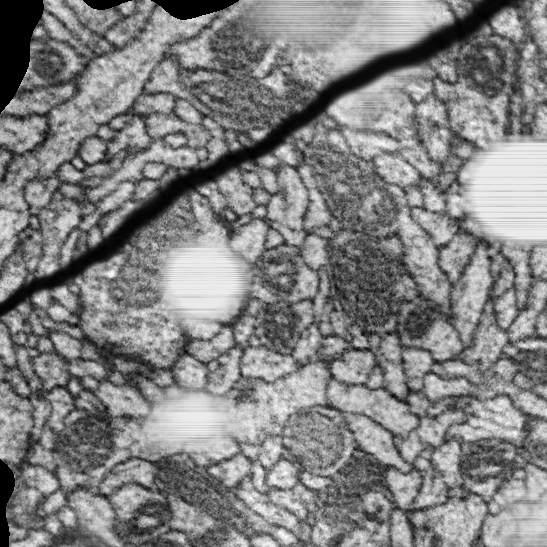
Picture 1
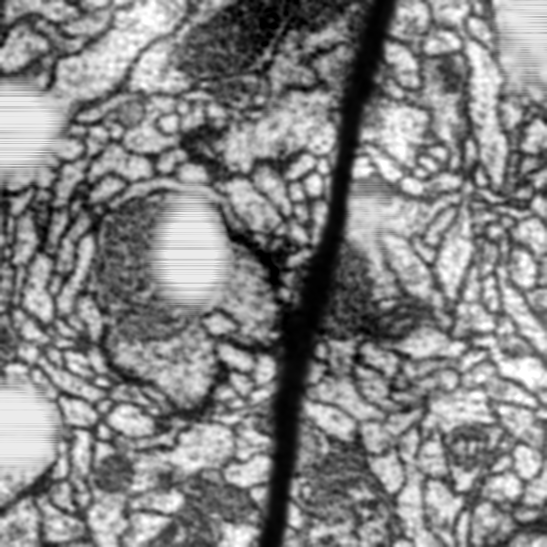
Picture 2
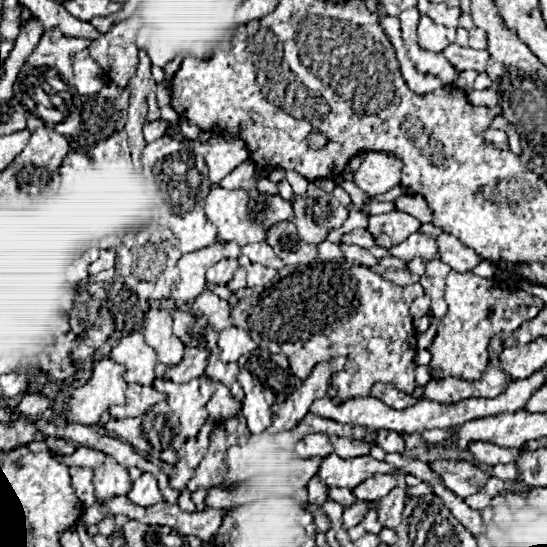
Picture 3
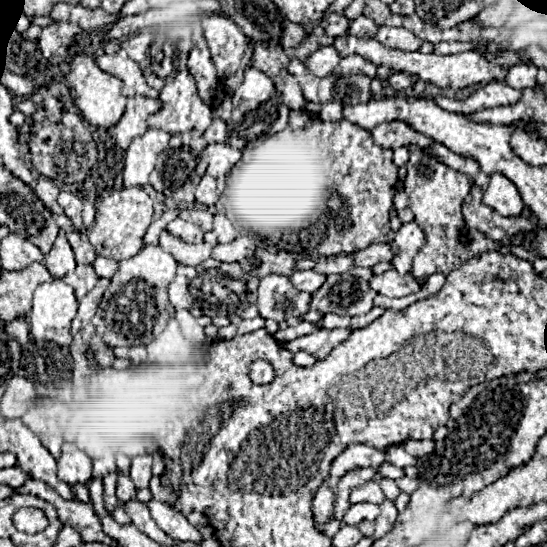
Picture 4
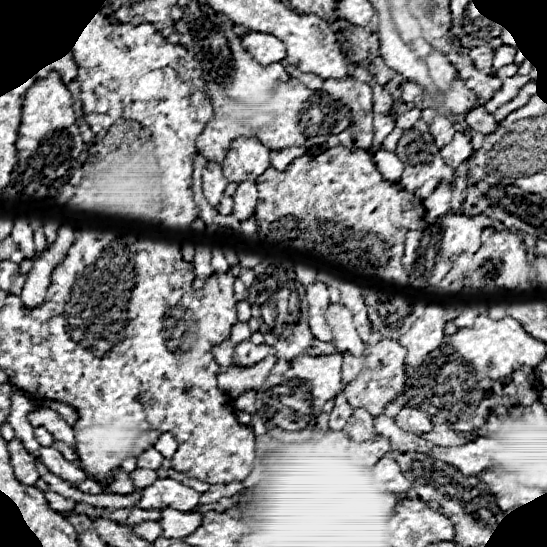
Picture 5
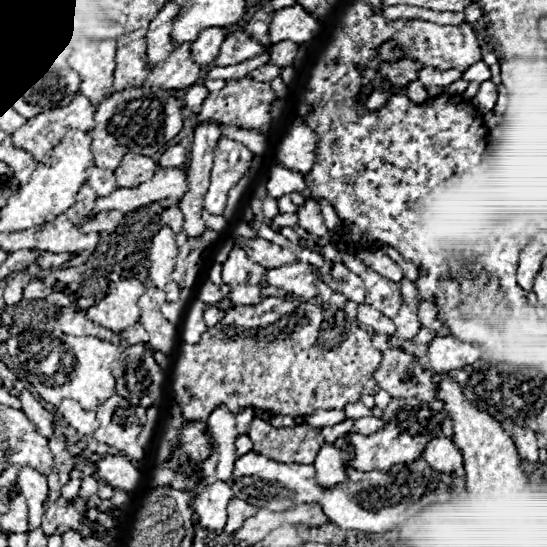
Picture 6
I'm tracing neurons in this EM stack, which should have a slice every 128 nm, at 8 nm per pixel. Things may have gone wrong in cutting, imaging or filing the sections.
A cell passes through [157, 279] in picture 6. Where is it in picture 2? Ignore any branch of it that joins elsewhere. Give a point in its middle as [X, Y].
[375, 436]

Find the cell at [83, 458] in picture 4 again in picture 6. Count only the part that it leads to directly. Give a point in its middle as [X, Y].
[206, 48]

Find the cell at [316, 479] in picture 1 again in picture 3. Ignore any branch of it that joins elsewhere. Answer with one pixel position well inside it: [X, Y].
[105, 260]

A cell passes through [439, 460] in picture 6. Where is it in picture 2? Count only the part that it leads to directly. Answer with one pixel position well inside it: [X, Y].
[405, 68]

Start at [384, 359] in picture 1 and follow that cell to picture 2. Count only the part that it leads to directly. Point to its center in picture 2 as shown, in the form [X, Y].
[370, 383]

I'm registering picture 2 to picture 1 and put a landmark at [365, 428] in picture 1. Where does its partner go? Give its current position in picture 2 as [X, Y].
[338, 426]

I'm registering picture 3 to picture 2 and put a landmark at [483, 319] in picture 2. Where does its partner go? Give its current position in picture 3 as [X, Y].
[280, 433]

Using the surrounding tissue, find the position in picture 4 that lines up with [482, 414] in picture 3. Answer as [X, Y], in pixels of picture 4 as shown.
[473, 134]

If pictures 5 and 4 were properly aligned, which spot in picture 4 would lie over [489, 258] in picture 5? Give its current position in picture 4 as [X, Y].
[228, 57]

